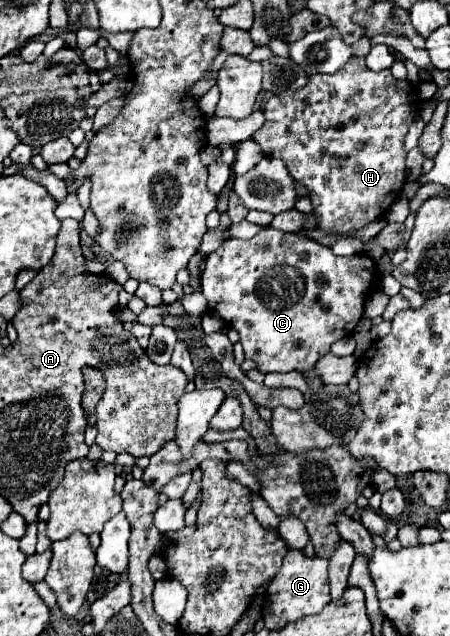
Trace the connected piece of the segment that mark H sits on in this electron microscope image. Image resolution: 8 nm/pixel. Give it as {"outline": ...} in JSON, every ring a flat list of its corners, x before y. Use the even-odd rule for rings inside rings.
{"outline":[[351,57,333,75,311,75,309,83,301,91,293,91,293,95,273,95,263,113,267,121,255,131,253,139,265,155,283,159,293,179,309,189,319,229,329,233,359,231,365,223,383,217,399,197,407,177,403,139,417,115,415,89,409,81,395,79,389,69,375,73,365,65,363,57]]}

